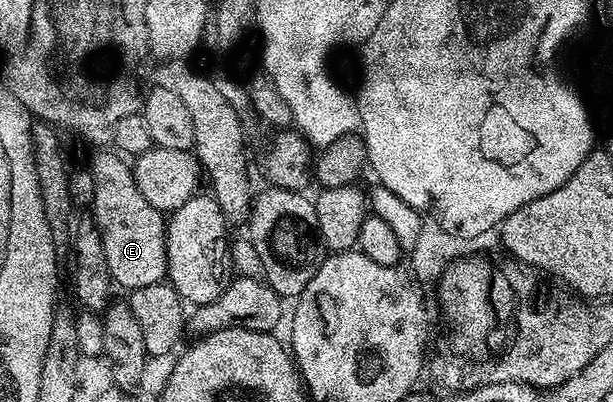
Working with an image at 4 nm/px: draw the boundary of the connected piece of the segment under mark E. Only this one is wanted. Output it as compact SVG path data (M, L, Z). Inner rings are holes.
M98 151L94 162L88 170L95 181L95 199L92 206L94 222L98 224L100 239L104 243L104 259L108 259L110 280L125 291L133 291L140 287L152 287L152 283L163 283L166 275L166 222L167 218L144 195L140 195L140 187L136 187L134 170L125 156L114 151Z

